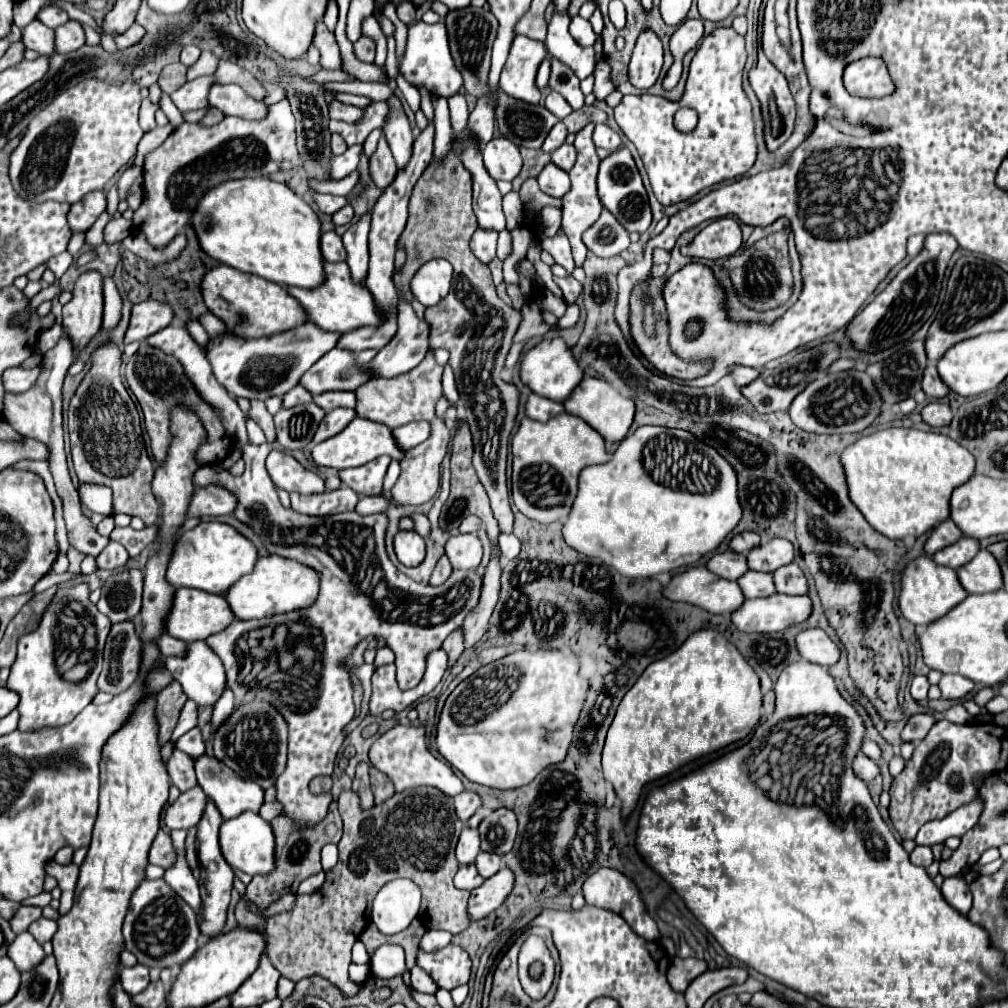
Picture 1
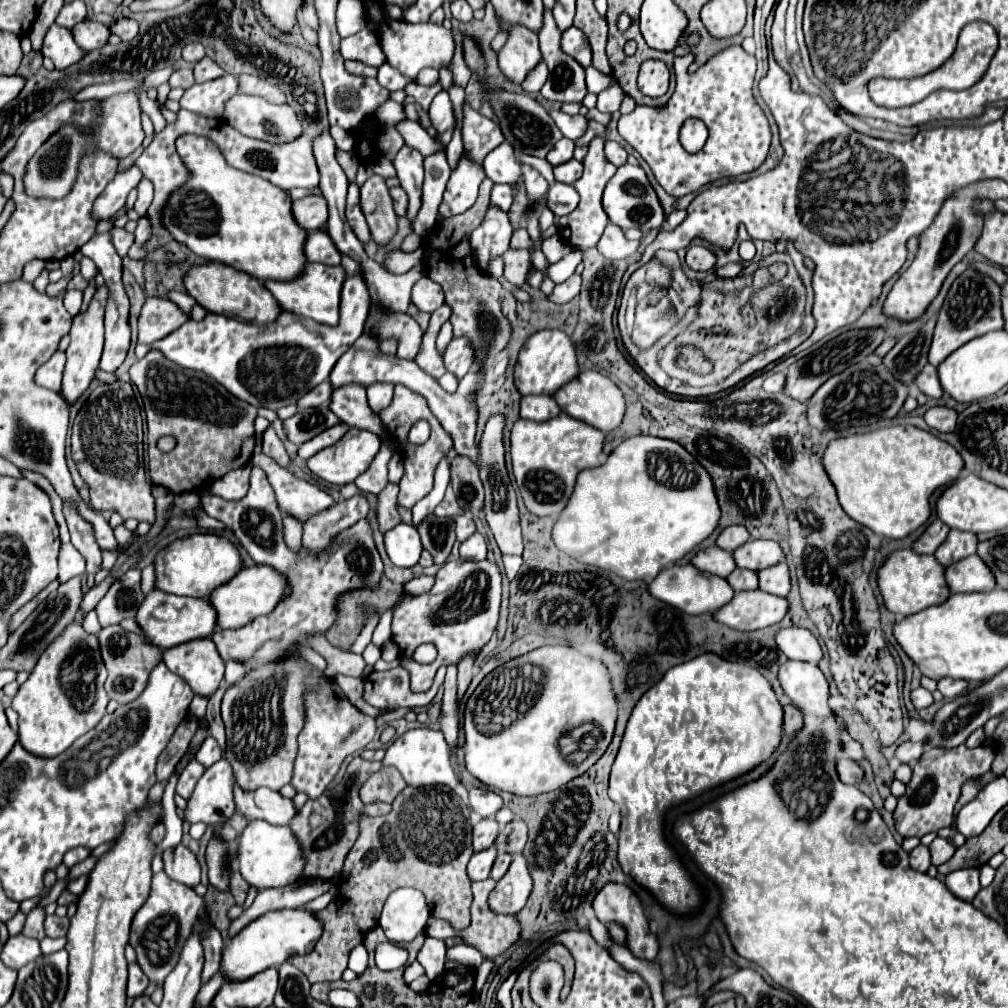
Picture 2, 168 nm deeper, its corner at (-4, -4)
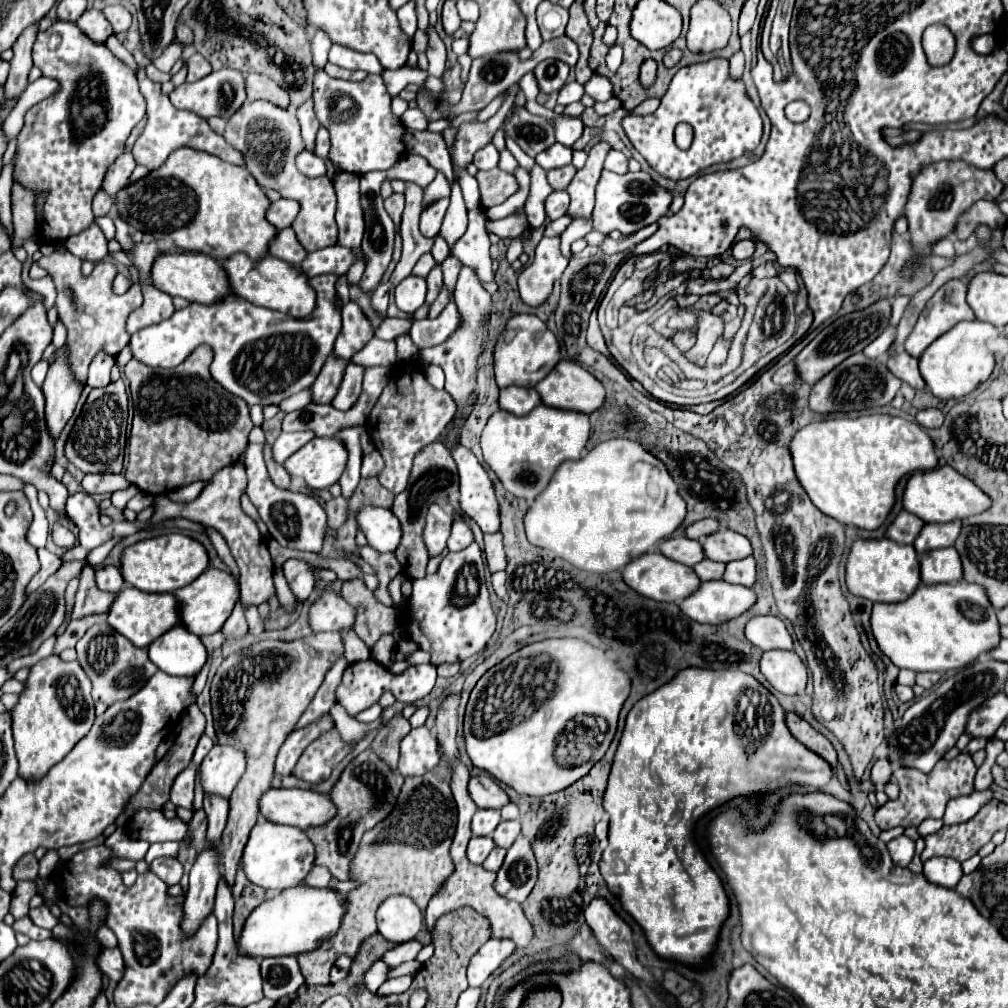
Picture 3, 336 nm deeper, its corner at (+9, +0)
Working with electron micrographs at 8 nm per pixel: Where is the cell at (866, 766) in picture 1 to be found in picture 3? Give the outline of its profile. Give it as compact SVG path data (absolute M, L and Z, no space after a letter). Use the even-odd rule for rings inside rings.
M684 668L670 682L640 698L628 712L626 726L614 754L612 770L608 776L608 788L604 792L604 810L610 814L608 848L602 852L600 872L608 888L620 898L626 912L644 928L650 946L670 960L700 966L712 952L718 930L728 916L728 898L724 886L693 845L692 824L710 808L732 800L734 796L762 794L762 790L774 790L778 784L808 784L816 790L824 788L834 772L822 756L810 752L788 730L784 722L784 710L776 696L770 694L754 676L740 670L706 670ZM746 694L758 708L758 724L750 728L738 728L740 696Z

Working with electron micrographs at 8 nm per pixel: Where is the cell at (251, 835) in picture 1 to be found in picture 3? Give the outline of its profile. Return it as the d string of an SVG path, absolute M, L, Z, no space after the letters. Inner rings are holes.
M268 820L254 824L242 854L242 870L246 878L264 890L284 890L300 884L300 880L314 868L314 846L306 832L294 826L280 826Z

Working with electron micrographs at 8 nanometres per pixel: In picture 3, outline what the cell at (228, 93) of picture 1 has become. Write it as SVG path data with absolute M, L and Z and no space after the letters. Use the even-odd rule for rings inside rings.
M266 100L244 102L226 120L224 138L228 140L228 144L232 144L244 154L248 172L258 180L262 188L274 188L284 198L292 198L300 202L302 210L296 216L292 228L296 230L300 244L308 252L314 252L314 250L320 250L338 242L338 230L336 230L336 220L334 220L336 194L334 194L332 182L326 176L310 180L302 176L300 172L296 172L294 156L296 152L304 148L304 144L300 140L300 124L290 110L274 106L272 102L266 102Z

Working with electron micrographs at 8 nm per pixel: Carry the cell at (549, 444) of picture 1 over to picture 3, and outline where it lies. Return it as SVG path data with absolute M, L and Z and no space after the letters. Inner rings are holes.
M536 406L528 416L520 418L510 412L496 412L482 432L482 452L488 466L498 474L504 488L516 498L532 504L552 480L556 468L566 460L578 460L590 434L588 416L578 412Z

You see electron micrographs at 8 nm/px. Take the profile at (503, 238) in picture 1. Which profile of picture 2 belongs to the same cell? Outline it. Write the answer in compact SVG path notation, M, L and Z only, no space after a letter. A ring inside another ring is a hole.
M507 250L503 260L505 260L505 278L515 286L525 284L525 278L531 266L529 252L527 250Z

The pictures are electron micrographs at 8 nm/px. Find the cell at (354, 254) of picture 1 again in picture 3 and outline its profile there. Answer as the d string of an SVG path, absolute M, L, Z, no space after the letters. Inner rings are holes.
M334 274L312 278L312 288L316 288L318 300L316 312L312 312L314 316L310 318L292 320L282 312L256 306L240 296L230 296L210 306L188 304L184 310L174 312L168 320L136 332L130 340L132 354L148 366L174 368L182 364L194 348L208 344L214 352L210 374L218 384L222 384L222 388L244 398L248 406L280 404L284 398L308 388L316 380L334 348L342 330L342 310L336 304L336 278L338 276Z

